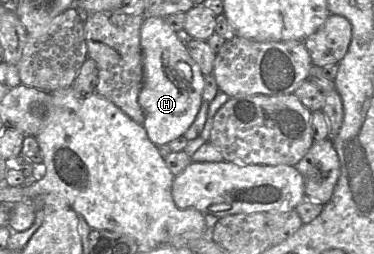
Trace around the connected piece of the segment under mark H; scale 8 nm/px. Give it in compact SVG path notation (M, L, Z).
M149 16L144 20L140 43L144 79L138 101L145 114L143 127L154 145L168 144L194 122L203 101L205 76L164 18Z

